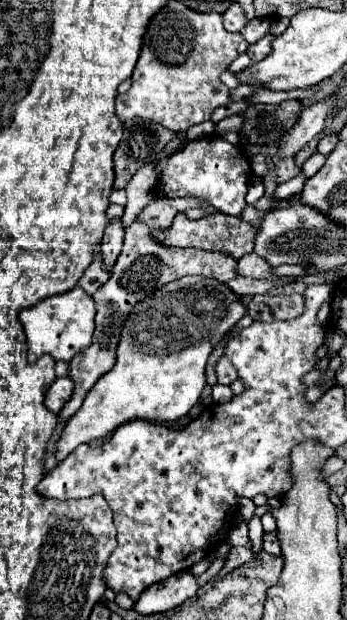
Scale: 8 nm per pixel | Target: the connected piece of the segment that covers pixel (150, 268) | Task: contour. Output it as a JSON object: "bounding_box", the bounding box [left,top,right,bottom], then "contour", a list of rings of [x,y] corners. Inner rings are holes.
{"bounding_box":[58,217,238,421],"contour":[[[138,217],[132,221],[132,225],[126,227],[124,247],[112,269],[112,277],[92,295],[92,299],[96,303],[94,339],[92,339],[92,345],[84,353],[78,353],[70,363],[68,377],[74,381],[76,387],[74,387],[72,401],[68,401],[68,405],[58,413],[60,421],[72,417],[80,409],[90,387],[116,365],[116,347],[120,341],[120,331],[138,301],[152,295],[162,285],[176,281],[184,275],[204,275],[204,277],[212,277],[222,283],[238,277],[238,271],[236,271],[238,261],[232,255],[222,253],[222,251],[204,251],[204,249],[196,249],[196,247],[186,247],[186,249],[168,247],[160,239],[156,239],[158,229],[160,227],[152,227],[144,221],[140,221]]]}

